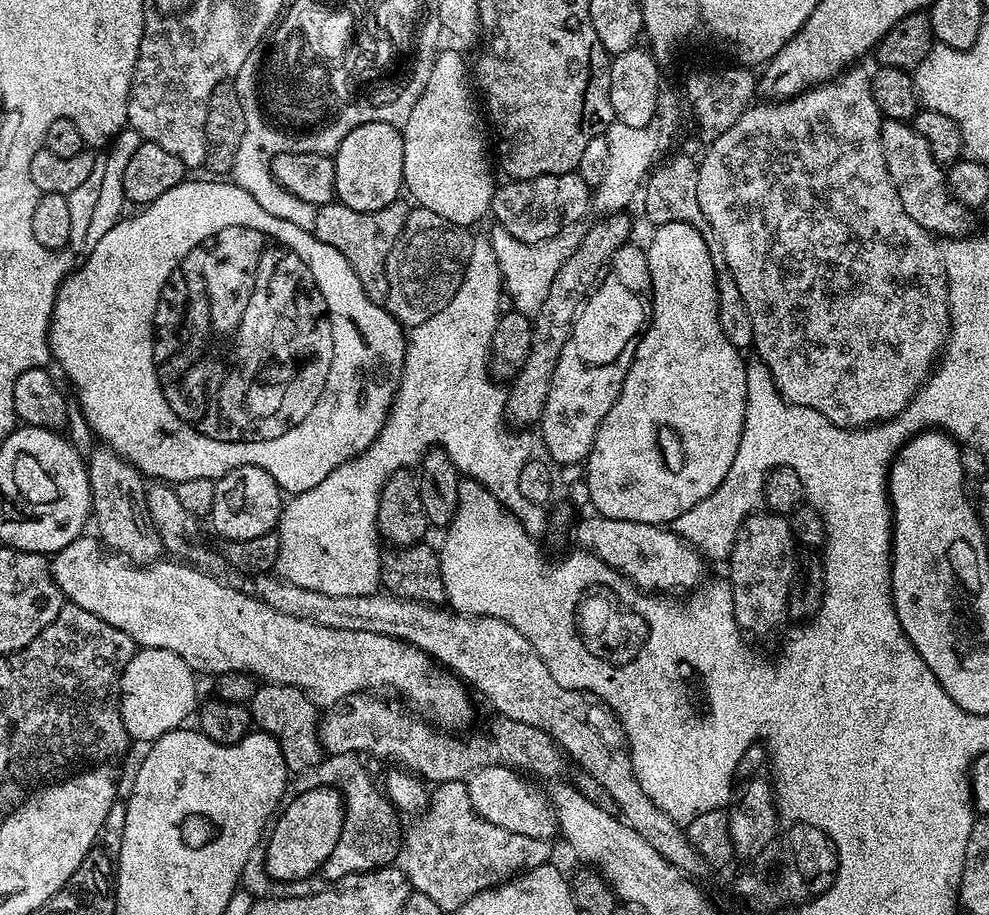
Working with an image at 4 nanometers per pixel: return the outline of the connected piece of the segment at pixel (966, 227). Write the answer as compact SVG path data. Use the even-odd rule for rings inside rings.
M884 120L880 125L880 141L882 158L886 158L886 170L890 170L890 182L894 182L894 190L898 190L902 210L933 237L959 238L969 235L973 231L973 213L952 196L945 169L936 161L934 154L930 154L926 138L922 138L911 123Z

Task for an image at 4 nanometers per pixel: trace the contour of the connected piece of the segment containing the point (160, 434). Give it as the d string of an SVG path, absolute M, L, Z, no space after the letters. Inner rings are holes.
M224 178L209 179L184 179L178 186L174 186L174 190L166 190L166 194L162 194L162 198L154 198L154 202L143 205L137 211L140 212L137 216L132 216L129 220L128 217L121 218L114 226L114 230L109 230L102 237L102 242L98 242L98 246L94 246L94 250L83 257L85 259L84 268L77 267L64 280L58 290L52 311L52 325L48 327L48 348L52 351L52 360L55 363L60 363L61 370L68 375L69 382L76 387L76 396L80 399L84 420L96 431L96 436L100 439L97 441L113 448L123 460L130 461L145 477L175 486L190 478L206 478L217 481L221 476L225 476L230 470L234 470L238 466L258 466L262 470L266 470L266 474L270 474L270 478L274 478L281 493L305 492L318 486L318 482L322 482L322 478L326 478L326 474L330 474L338 466L342 466L348 460L353 460L355 456L363 454L378 438L378 434L388 417L388 411L392 409L392 400L396 397L396 391L400 385L400 375L404 369L406 332L402 325L389 314L385 305L375 304L370 302L370 298L366 298L366 290L362 290L362 282L358 282L358 274L354 274L350 262L346 262L346 258L342 258L342 254L338 254L338 250L334 250L334 246L326 246L326 242L319 240L315 232L307 232L294 226L291 222L286 222L283 218L276 218L269 211L264 210L242 186Z

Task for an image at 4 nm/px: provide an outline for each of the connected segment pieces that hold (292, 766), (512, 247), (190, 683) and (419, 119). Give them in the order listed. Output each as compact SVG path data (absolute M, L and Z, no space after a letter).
M261 683L250 701L252 723L257 729L270 734L282 750L289 773L299 774L317 768L326 753L320 745L320 718L318 706L302 690L285 684Z
M496 226L493 229L490 239L494 258L498 258L498 266L504 279L503 291L507 299L508 296L512 299L511 307L515 311L535 318L538 310L542 310L542 302L546 302L546 294L550 290L550 282L554 282L554 274L558 274L558 270L562 270L562 262L566 262L566 258L570 258L570 254L578 250L584 232L573 226L562 234L556 234L554 238L546 238L537 244L527 244L514 238L514 234L510 234L505 228Z
M161 648L137 649L123 672L120 680L120 717L127 730L129 739L140 741L142 744L152 743L162 734L172 732L173 729L181 727L192 712L197 709L196 700L196 674L188 663L183 662L178 654Z
M458 52L440 54L422 96L414 102L409 121L402 129L405 150L403 187L416 199L419 207L434 210L434 214L446 218L446 222L471 229L472 224L491 213L492 195L498 180L492 177L492 164L488 161L490 140L488 144L484 137L486 120L478 100L476 105L472 97L468 64L464 59Z

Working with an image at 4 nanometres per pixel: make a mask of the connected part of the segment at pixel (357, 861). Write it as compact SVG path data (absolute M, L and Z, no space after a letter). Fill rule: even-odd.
M383 791L376 800L347 800L344 804L342 830L334 833L334 841L330 854L336 860L336 882L340 882L374 869L389 867L399 857L403 847L402 832L388 832L388 820L402 820L401 813L392 807L392 801ZM388 836L396 836L396 844L388 840Z

